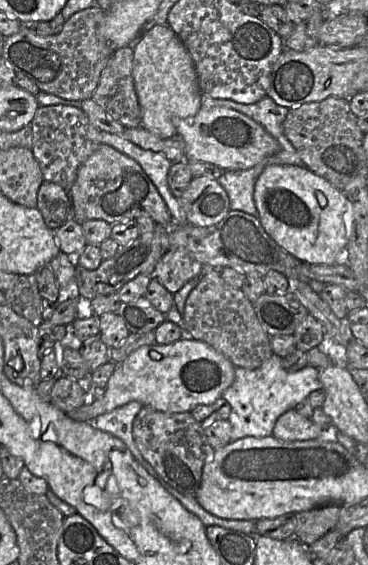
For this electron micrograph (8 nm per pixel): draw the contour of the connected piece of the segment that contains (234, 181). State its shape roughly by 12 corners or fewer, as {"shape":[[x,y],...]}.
{"shape":[[266,166],[225,171],[231,210],[257,216],[254,186]]}

